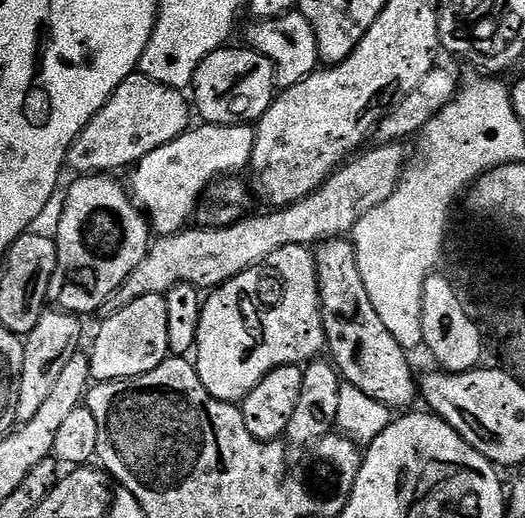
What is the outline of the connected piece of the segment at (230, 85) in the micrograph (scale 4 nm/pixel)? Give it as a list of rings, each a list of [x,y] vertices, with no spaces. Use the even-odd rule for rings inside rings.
[[[232,44],[210,52],[206,60],[198,64],[190,87],[194,110],[200,113],[199,121],[210,126],[243,126],[255,124],[270,108],[278,93],[276,66],[257,50],[235,50]]]

